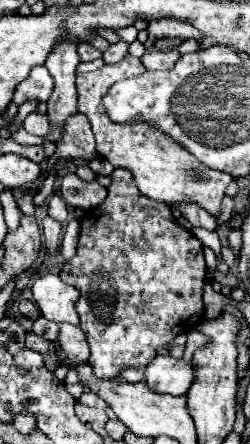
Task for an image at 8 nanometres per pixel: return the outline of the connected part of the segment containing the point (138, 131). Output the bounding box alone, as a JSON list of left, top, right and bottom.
[76,55,232,215]

